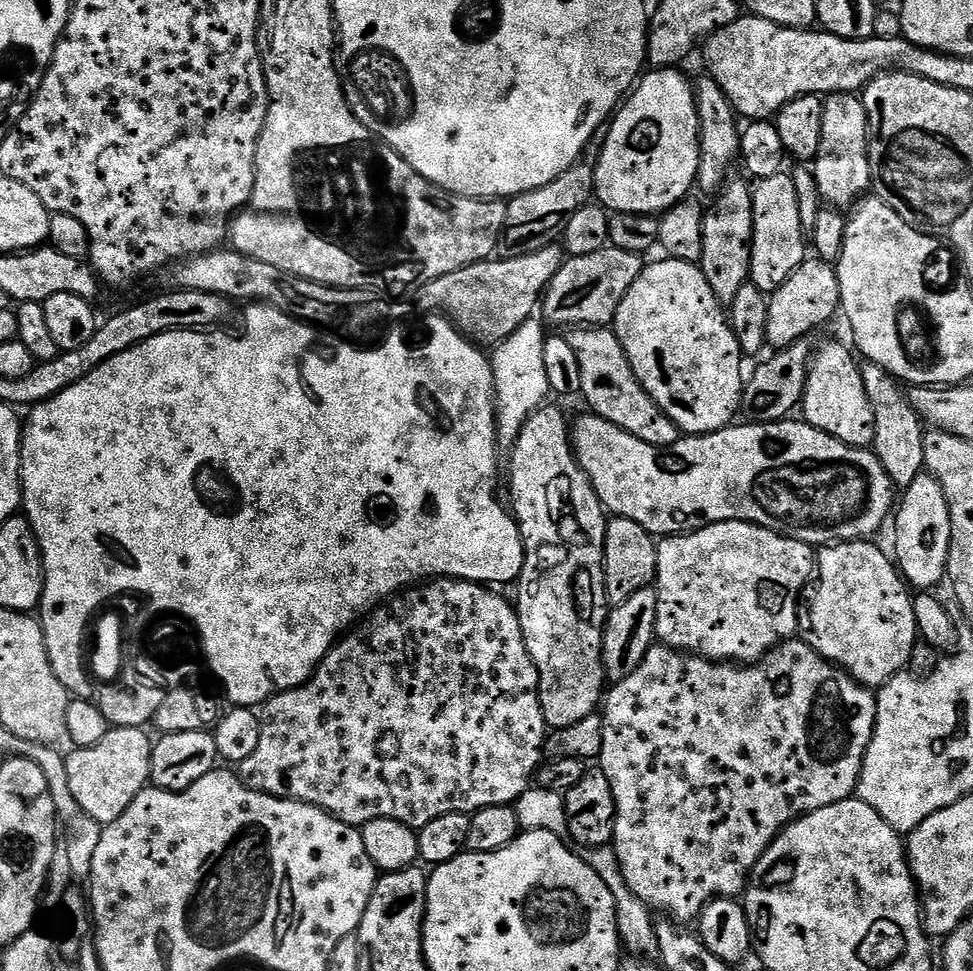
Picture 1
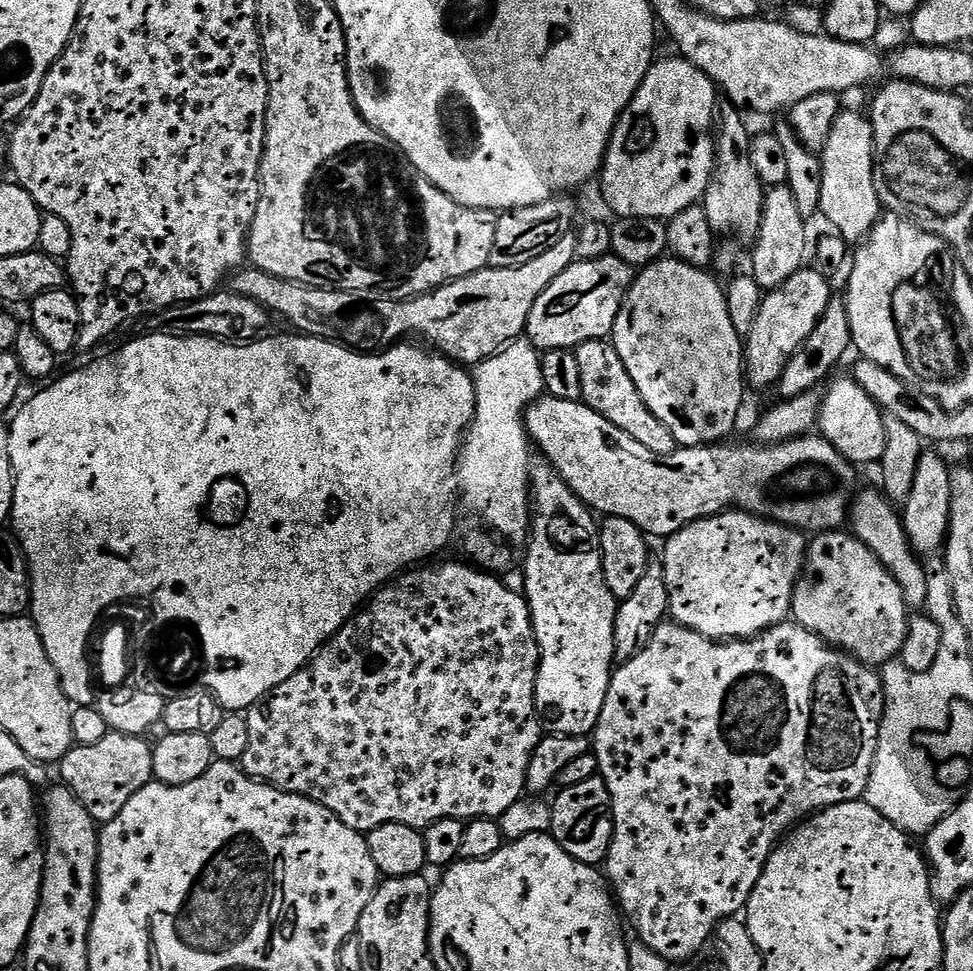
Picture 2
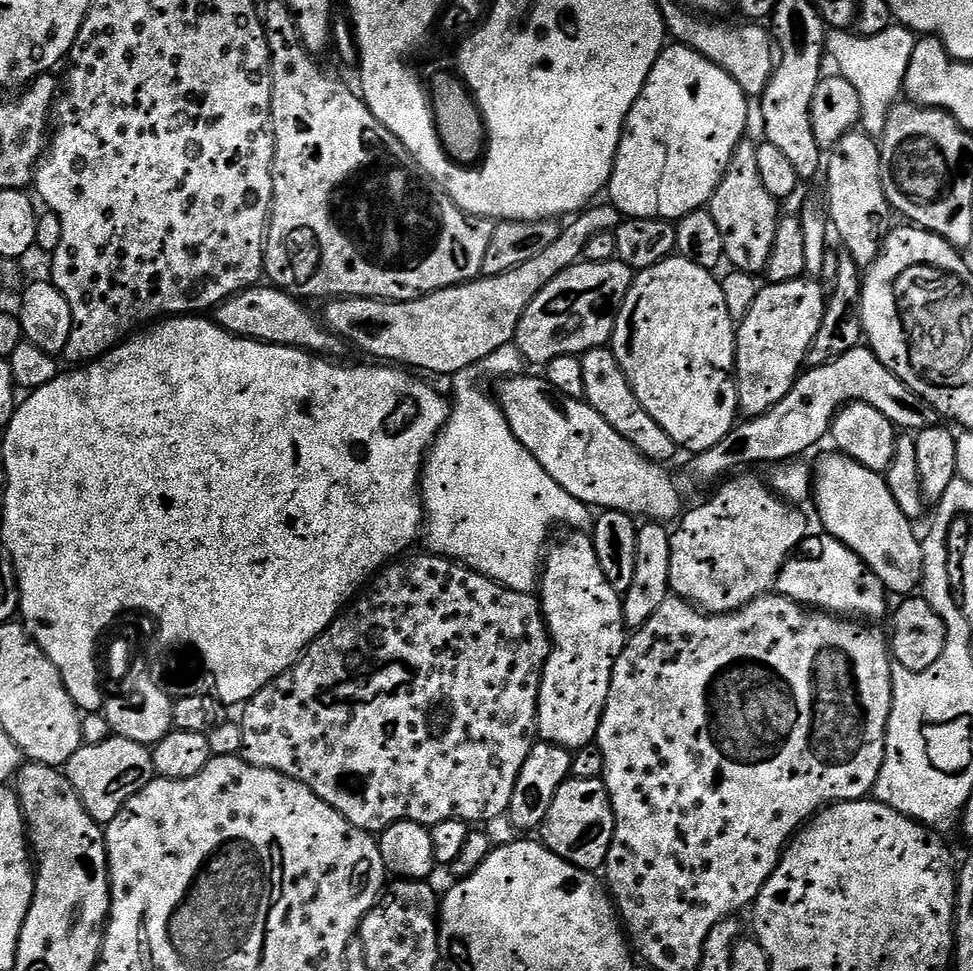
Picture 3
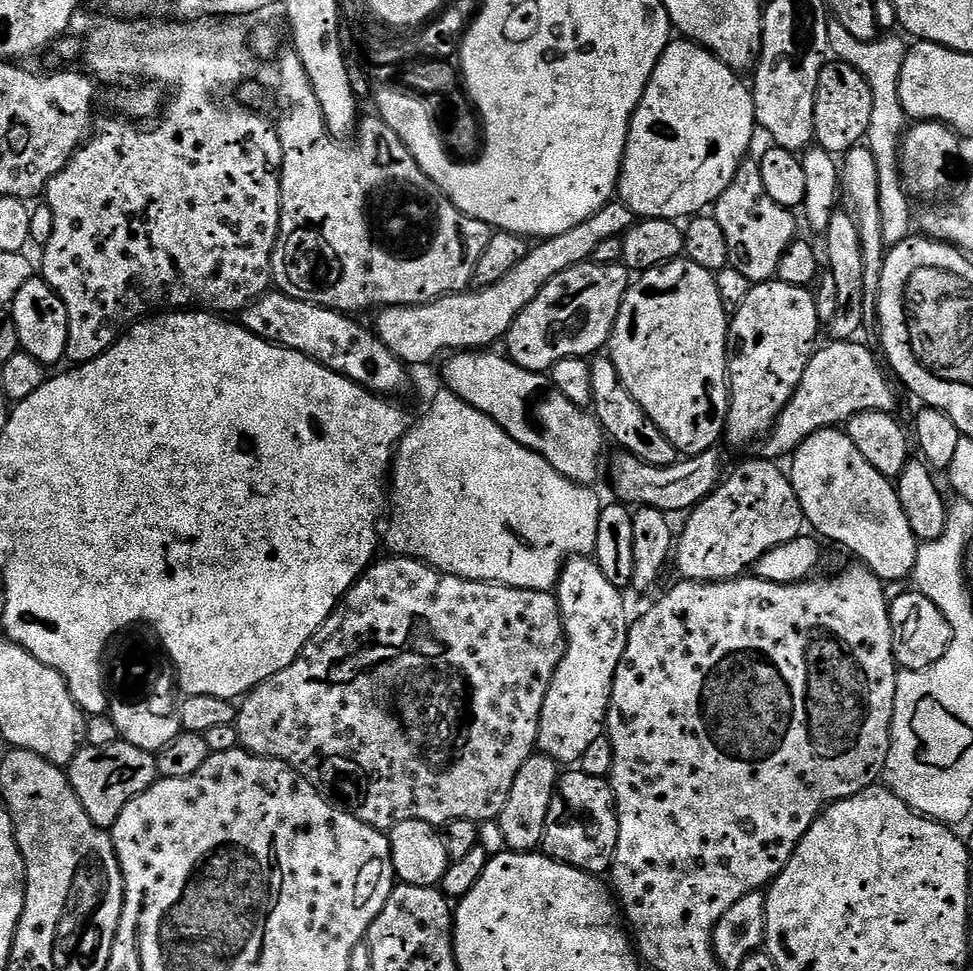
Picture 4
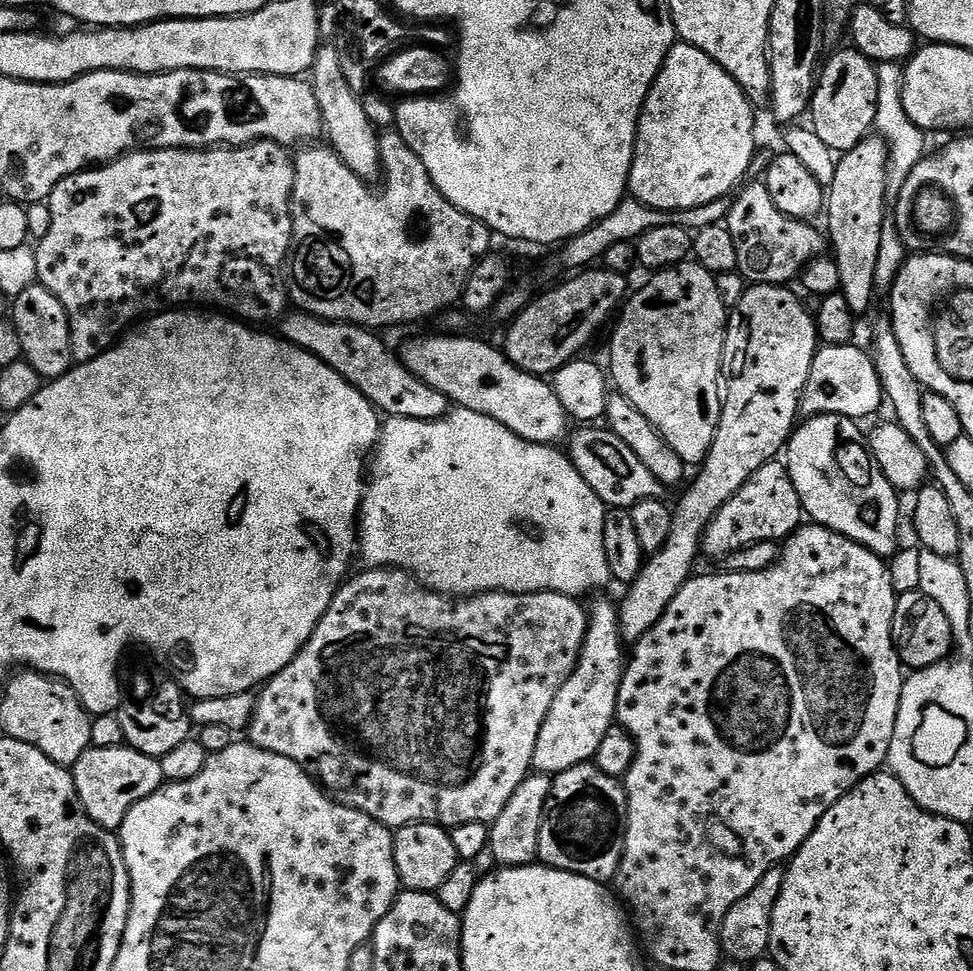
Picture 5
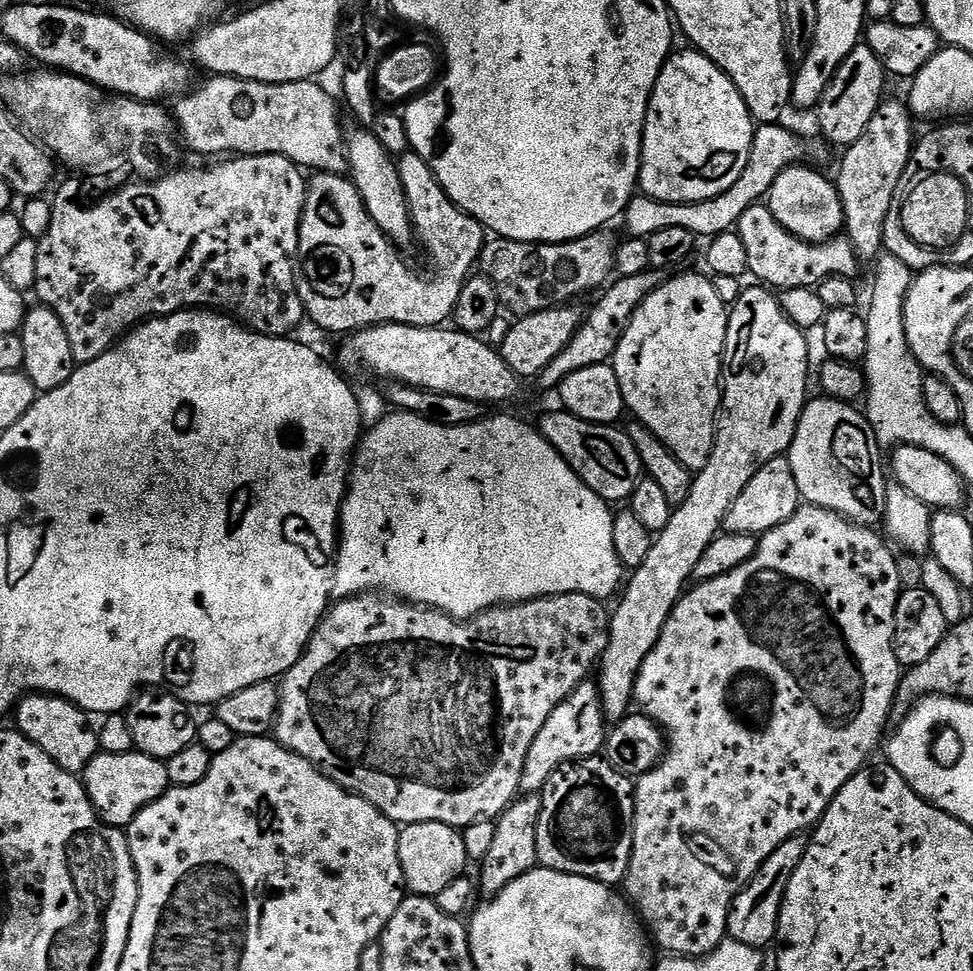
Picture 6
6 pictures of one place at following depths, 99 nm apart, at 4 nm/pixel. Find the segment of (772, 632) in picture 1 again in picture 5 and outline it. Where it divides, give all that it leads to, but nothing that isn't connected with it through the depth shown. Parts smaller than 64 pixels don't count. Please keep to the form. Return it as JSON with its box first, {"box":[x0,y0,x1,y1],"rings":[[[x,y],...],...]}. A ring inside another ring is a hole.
{"box":[703,462,804,558],"rings":[[[780,462],[764,464],[744,483],[742,490],[738,490],[738,494],[734,494],[734,498],[730,498],[730,502],[726,502],[726,506],[722,506],[718,510],[718,514],[714,514],[710,526],[704,531],[703,555],[723,558],[731,552],[737,552],[758,542],[766,542],[767,540],[783,542],[800,527],[803,516],[804,507],[800,504],[798,490],[794,490],[794,482],[790,478],[787,467]]]}

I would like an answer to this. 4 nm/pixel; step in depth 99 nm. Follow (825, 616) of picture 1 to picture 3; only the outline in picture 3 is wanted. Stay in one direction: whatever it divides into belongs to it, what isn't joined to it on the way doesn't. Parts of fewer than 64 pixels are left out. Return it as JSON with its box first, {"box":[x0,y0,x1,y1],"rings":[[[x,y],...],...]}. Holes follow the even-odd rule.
{"box":[775,534,890,622],"rings":[[[827,534],[809,535],[806,540],[808,556],[793,555],[784,563],[775,591],[802,604],[805,608],[827,612],[841,618],[859,618],[864,622],[876,622],[889,615],[890,593],[884,583],[864,565],[864,560],[850,546]]]}

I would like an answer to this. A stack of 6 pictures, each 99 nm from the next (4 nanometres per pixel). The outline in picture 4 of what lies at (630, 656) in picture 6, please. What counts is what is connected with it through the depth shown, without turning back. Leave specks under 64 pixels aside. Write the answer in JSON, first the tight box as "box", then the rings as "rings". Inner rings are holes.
{"box":[724,278,822,444],"rings":[[[775,278],[762,284],[752,284],[745,300],[731,313],[728,326],[728,422],[724,425],[724,436],[732,444],[752,444],[756,439],[771,433],[780,411],[795,394],[798,382],[812,357],[816,335],[822,325],[816,309],[816,297],[808,288],[790,286]]]}

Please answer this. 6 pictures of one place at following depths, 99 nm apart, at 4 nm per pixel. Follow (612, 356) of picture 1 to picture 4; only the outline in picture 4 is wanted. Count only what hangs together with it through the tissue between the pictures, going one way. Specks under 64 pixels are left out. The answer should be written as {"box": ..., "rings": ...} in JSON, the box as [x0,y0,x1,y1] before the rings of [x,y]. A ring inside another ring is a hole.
{"box":[590,355,678,468],"rings":[[[597,355],[591,361],[590,382],[592,386],[590,408],[609,441],[617,440],[623,451],[655,468],[665,468],[676,463],[678,459],[676,447],[670,442],[670,438],[666,438],[666,434],[662,434],[662,430],[658,430],[658,426],[646,414],[646,410],[642,410],[642,406],[634,402],[630,390],[626,390],[618,374],[618,366],[614,366],[614,362],[607,355]]]}

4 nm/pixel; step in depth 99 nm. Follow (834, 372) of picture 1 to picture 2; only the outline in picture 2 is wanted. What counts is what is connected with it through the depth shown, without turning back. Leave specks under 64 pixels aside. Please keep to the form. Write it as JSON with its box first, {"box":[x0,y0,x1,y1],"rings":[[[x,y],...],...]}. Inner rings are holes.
{"box":[818,378,886,466],"rings":[[[854,378],[835,380],[827,385],[828,393],[825,391],[822,396],[818,421],[819,435],[828,440],[830,446],[834,446],[834,450],[838,450],[838,454],[842,454],[853,466],[879,465],[882,454],[886,454],[885,413]]]}

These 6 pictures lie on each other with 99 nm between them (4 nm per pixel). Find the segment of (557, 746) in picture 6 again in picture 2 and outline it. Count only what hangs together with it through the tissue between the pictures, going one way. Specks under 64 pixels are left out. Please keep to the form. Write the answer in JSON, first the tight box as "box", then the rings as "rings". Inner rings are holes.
{"box":[522,462,618,736],"rings":[[[540,462],[537,468],[535,465],[531,469],[530,492],[534,497],[534,515],[530,520],[530,535],[526,540],[528,557],[524,560],[522,571],[523,595],[532,611],[532,625],[540,647],[536,715],[549,733],[557,736],[588,736],[596,731],[596,723],[602,714],[602,706],[612,681],[616,660],[614,622],[618,601],[606,586],[600,557],[600,529],[597,517],[588,505],[573,494],[568,483],[547,462]]]}

